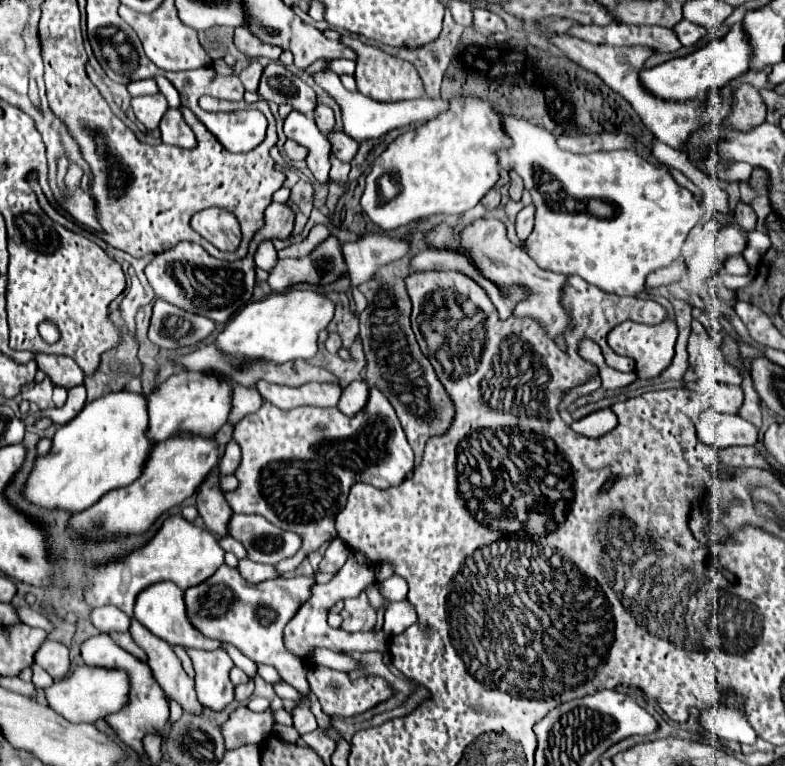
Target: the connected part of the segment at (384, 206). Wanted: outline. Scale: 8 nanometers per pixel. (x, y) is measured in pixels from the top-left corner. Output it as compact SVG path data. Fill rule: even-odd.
M451 99L451 105L445 113L441 113L437 119L423 123L403 135L399 135L373 163L371 173L367 175L367 187L361 199L363 211L369 215L369 219L379 225L381 229L395 229L401 225L409 225L411 221L419 221L423 217L433 215L461 215L469 209L473 209L485 193L497 183L499 179L499 163L493 151L509 147L509 137L503 133L501 121L495 109L487 101L477 99ZM391 175L397 181L399 193L395 199L383 203L379 195L379 177Z

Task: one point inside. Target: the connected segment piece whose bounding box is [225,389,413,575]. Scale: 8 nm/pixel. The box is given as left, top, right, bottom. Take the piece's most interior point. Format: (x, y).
(290, 473)

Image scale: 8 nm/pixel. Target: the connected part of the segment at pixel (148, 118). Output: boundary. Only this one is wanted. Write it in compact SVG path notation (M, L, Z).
M161 93L157 95L147 95L147 97L133 97L131 107L135 111L135 117L147 127L147 129L157 129L161 117L165 115L167 101Z

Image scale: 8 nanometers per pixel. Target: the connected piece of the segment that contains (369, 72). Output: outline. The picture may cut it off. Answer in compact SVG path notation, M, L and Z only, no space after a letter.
M341 37L341 43L345 43L347 47L355 49L357 53L357 71L355 71L355 81L359 87L359 93L373 97L375 101L401 101L401 99L419 99L425 95L423 89L423 81L417 75L417 69L397 57L387 55L385 51L381 51L379 47L371 47L361 43L359 39L351 39L351 37Z

